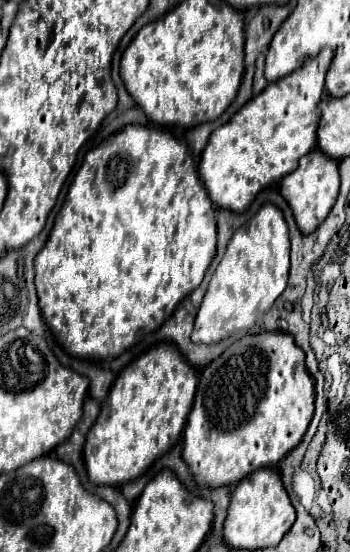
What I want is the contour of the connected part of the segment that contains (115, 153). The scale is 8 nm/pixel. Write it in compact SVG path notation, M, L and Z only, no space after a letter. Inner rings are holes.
M124 125L110 137L106 137L98 147L94 147L82 161L82 167L78 169L66 201L56 215L52 233L44 245L44 249L36 255L36 287L38 287L38 299L40 309L44 315L44 321L56 335L56 339L78 357L96 357L96 359L108 359L122 355L134 341L138 331L156 331L176 309L176 305L190 295L200 281L204 279L204 273L216 253L216 209L212 201L208 199L208 193L200 181L200 175L196 171L196 163L190 155L190 149L186 141L174 137L172 133L156 127L146 125Z

